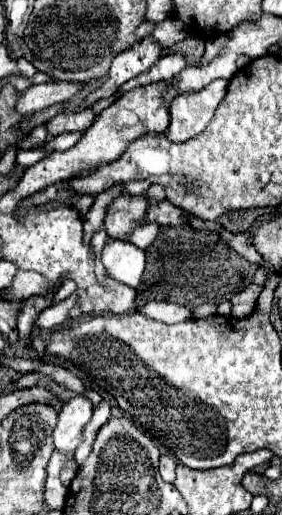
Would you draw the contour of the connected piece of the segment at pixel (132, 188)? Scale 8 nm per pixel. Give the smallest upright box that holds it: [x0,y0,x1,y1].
[123,180,152,195]

